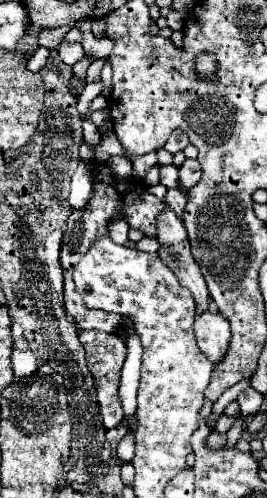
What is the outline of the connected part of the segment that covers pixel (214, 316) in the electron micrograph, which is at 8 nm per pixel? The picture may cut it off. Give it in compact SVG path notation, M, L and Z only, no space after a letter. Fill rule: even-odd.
M196 312L194 334L198 338L198 346L214 364L224 358L230 344L230 326L220 312Z

